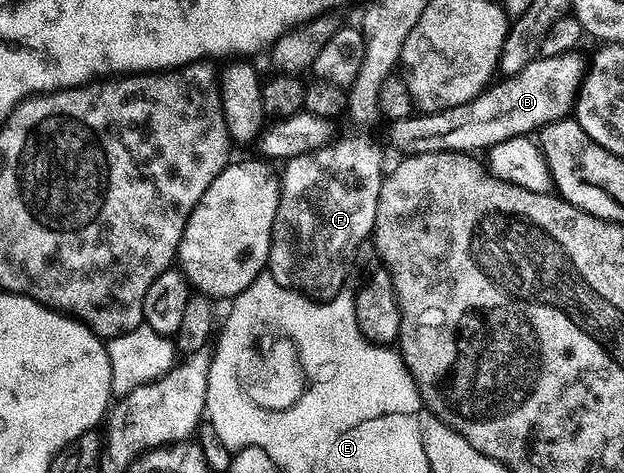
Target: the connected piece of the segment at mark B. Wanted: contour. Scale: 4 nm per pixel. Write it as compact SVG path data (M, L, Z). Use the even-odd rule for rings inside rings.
M568 55L533 57L526 69L505 78L504 84L486 89L466 105L391 120L388 135L401 156L431 151L477 153L519 135L531 136L537 129L565 118L573 110L578 87L575 82L568 83L568 61Z

